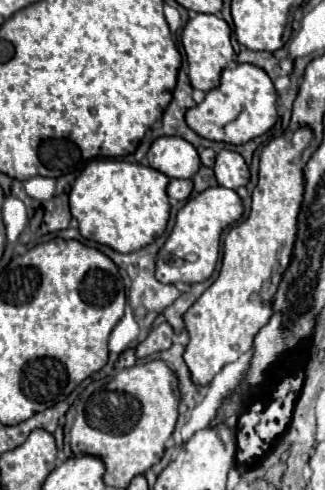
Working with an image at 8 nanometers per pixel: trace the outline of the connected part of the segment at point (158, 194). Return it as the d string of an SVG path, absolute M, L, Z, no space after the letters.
M94 159L71 187L69 209L79 221L79 231L85 239L107 245L119 253L131 253L153 243L165 231L169 219L167 183L167 175L147 165L124 159Z

